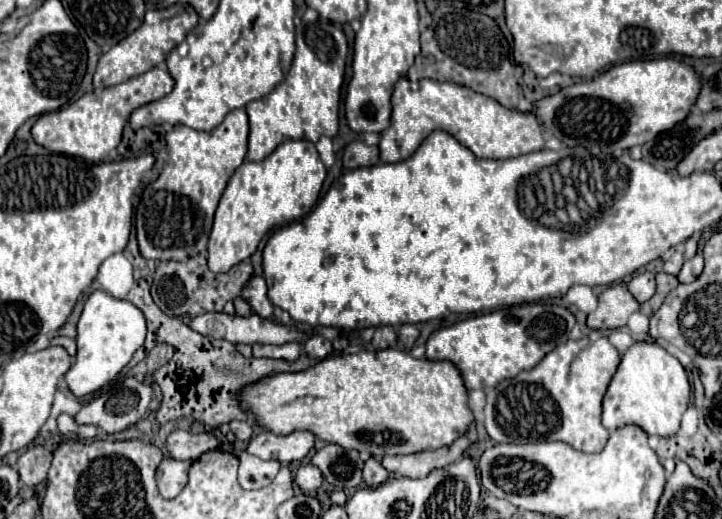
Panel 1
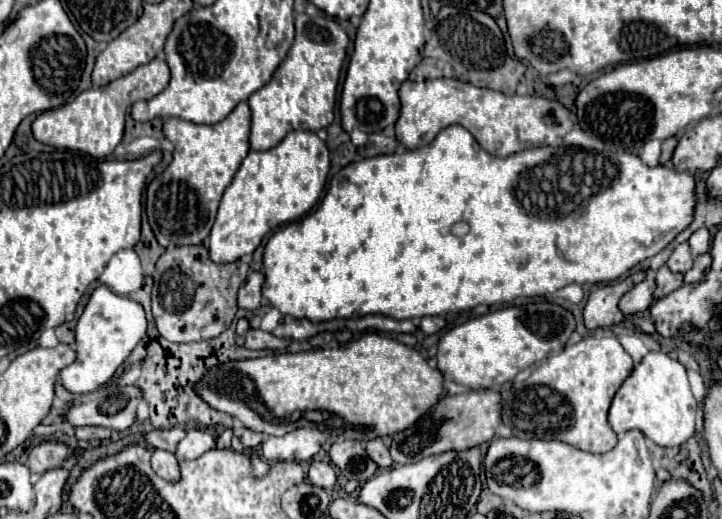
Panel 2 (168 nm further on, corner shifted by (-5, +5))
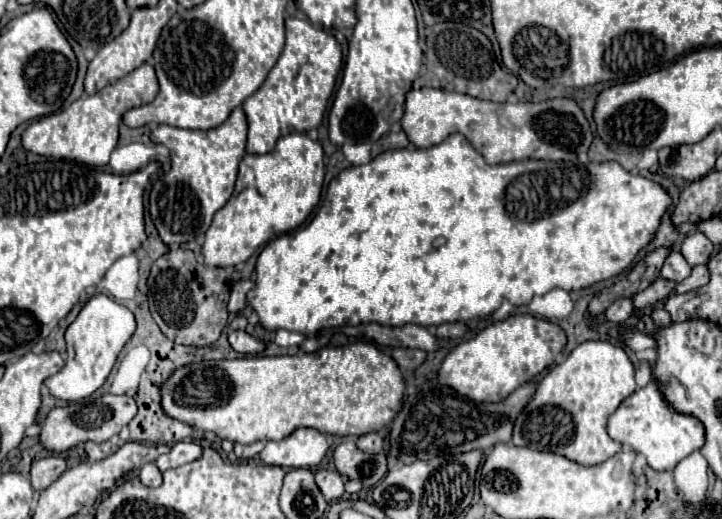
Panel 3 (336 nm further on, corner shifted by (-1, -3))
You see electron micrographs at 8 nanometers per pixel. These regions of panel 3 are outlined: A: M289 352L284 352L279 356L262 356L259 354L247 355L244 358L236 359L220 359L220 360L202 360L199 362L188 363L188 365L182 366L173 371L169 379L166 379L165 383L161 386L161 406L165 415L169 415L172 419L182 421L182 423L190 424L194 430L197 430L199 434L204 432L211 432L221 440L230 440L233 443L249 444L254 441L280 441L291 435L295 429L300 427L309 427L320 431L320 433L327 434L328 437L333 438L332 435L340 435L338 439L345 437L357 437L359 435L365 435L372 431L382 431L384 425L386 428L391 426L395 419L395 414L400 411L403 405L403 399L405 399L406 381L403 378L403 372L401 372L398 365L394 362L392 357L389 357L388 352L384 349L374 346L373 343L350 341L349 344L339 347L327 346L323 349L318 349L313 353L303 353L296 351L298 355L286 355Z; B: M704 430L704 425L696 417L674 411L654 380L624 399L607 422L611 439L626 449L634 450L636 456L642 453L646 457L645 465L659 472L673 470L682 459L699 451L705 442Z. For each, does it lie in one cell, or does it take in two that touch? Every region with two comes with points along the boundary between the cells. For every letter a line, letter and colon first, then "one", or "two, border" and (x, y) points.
A: one
B: one

